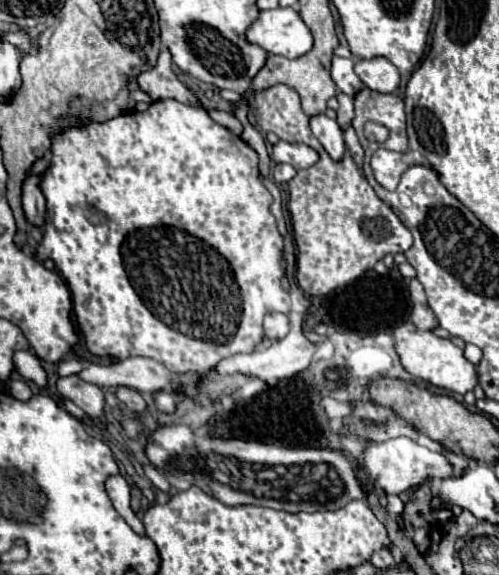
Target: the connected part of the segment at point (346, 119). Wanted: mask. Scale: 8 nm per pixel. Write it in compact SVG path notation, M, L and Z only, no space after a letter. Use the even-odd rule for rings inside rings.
M339 91L339 125L345 129L347 125L351 125L351 119L353 119L353 99L345 93Z

